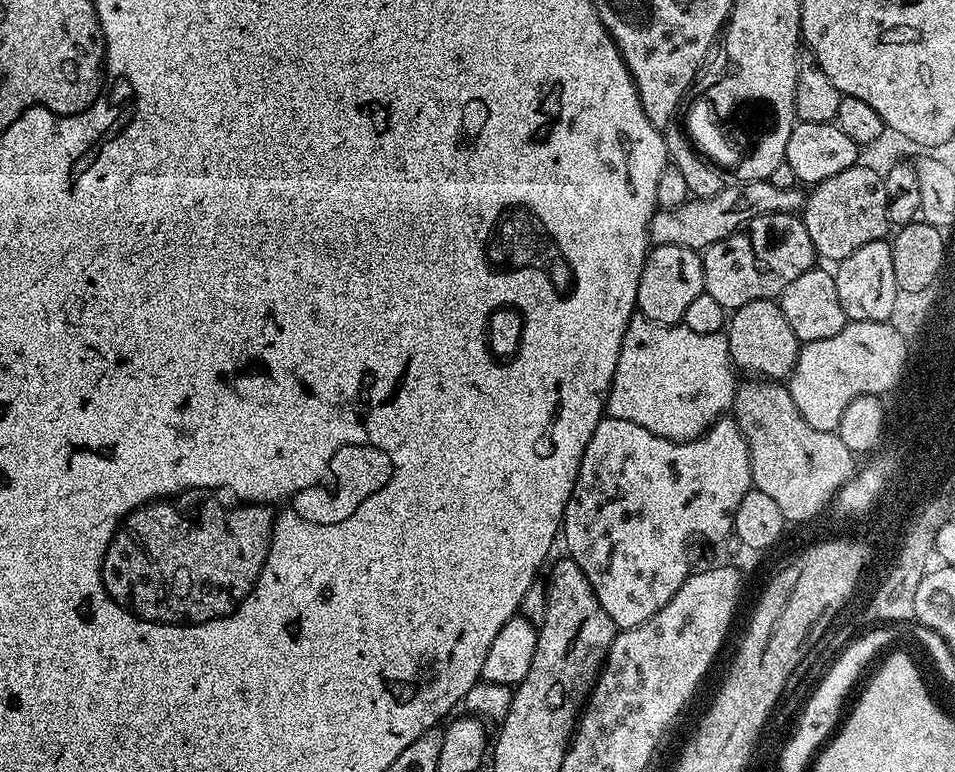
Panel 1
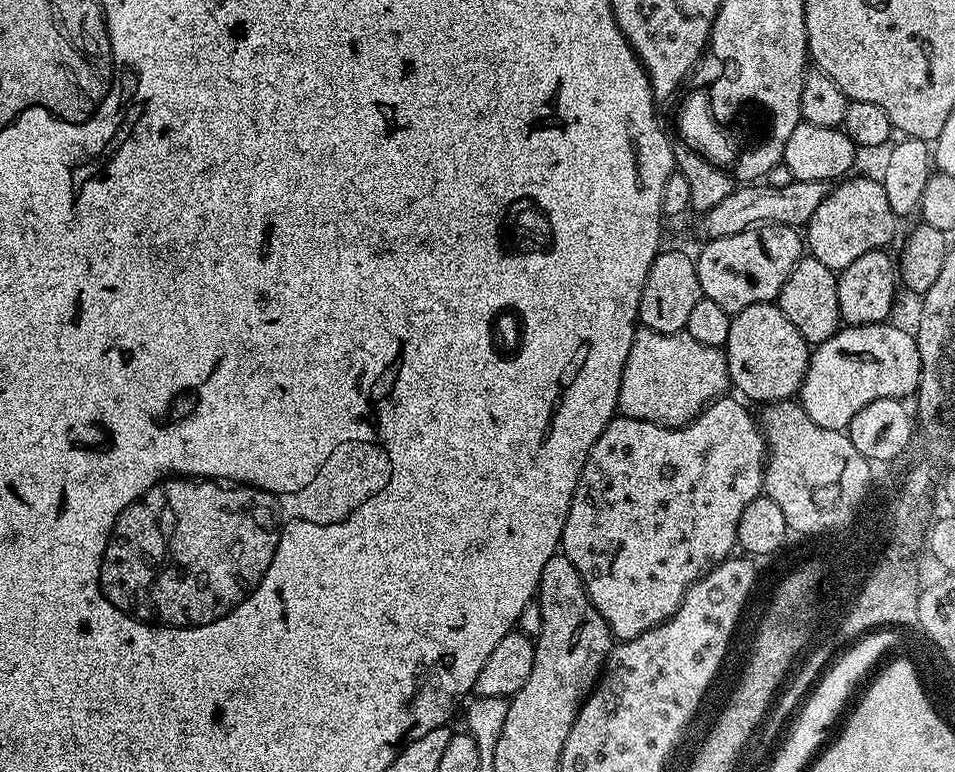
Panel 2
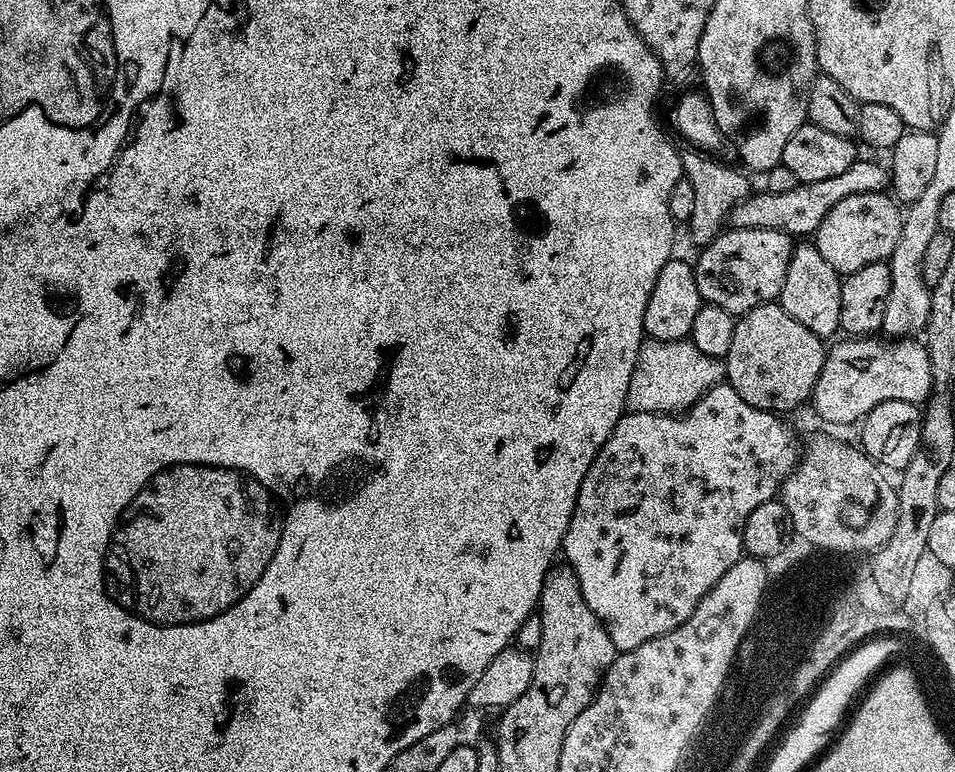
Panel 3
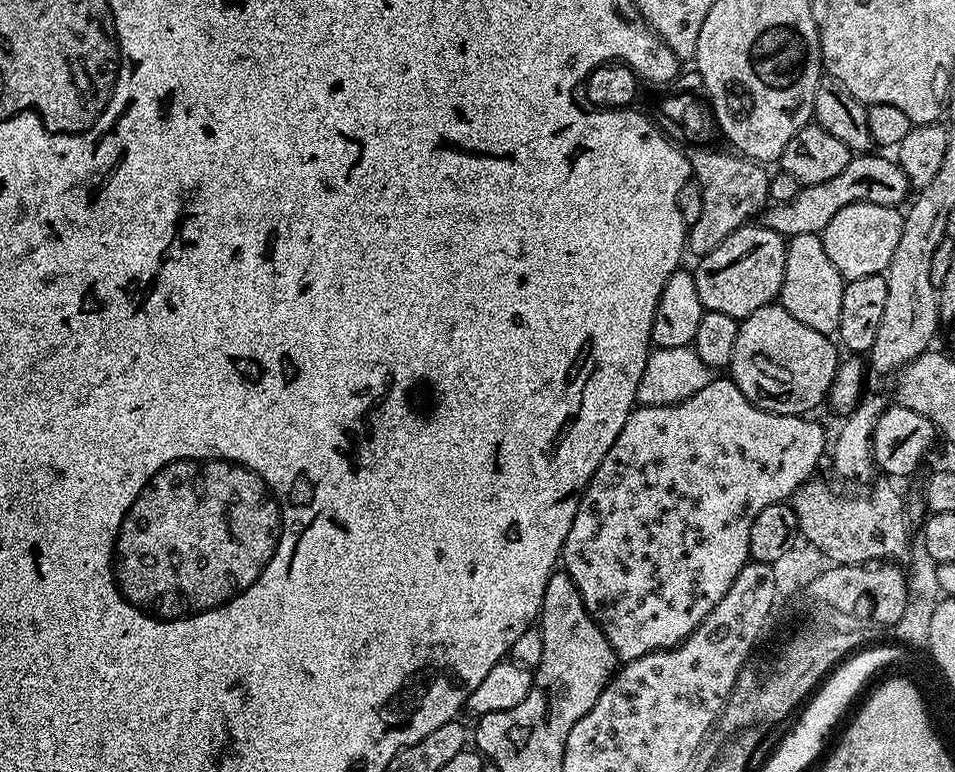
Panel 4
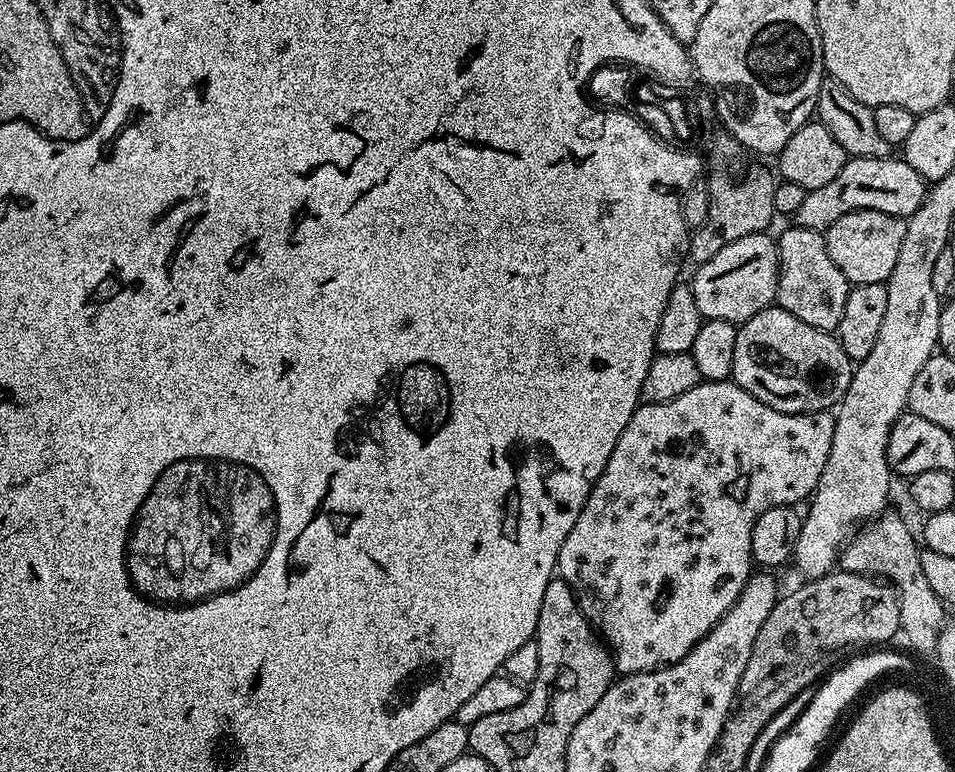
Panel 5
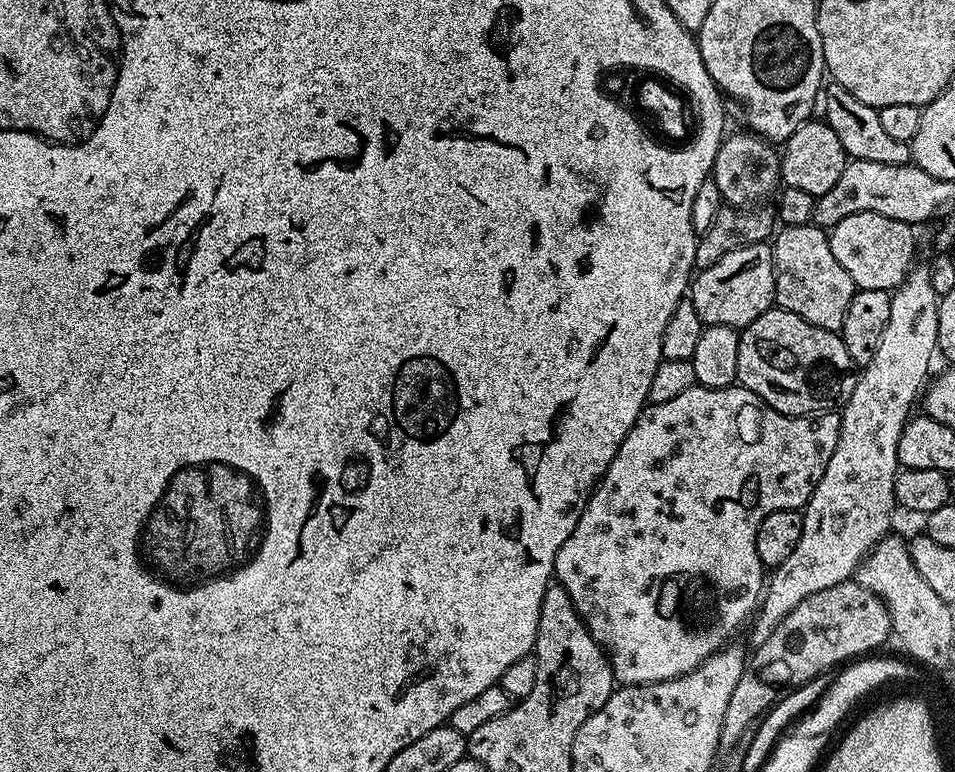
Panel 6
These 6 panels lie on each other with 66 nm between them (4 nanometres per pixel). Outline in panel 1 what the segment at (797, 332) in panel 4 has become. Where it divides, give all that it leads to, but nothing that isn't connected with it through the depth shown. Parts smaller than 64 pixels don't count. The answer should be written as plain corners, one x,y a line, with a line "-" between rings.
755,300
735,309
727,317
726,335
730,346
730,358
741,373
744,371
748,372
744,374
777,382
791,376
792,367
795,366
802,347
794,330
790,330
790,322
786,322
786,314
782,314
776,300

